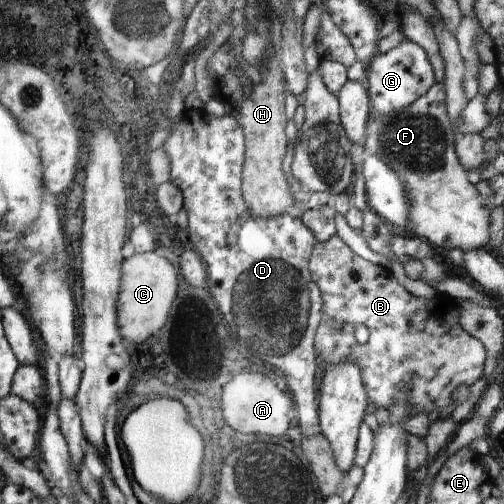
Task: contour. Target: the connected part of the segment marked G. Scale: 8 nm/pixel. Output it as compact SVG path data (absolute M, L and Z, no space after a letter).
M408 39L402 40L396 48L392 48L386 54L374 56L366 64L366 69L365 85L370 98L372 114L380 114L380 116L395 115L397 112L406 110L412 106L412 102L424 96L436 83L436 74L426 50Z

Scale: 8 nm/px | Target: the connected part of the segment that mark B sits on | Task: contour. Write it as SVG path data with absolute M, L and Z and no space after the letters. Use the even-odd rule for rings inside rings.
M337 235L326 242L316 242L308 269L322 298L320 326L317 327L313 342L316 355L328 365L352 360L360 368L362 384L368 394L369 403L388 409L400 394L406 392L410 398L410 417L417 414L432 414L436 410L440 414L439 418L448 418L457 407L452 392L458 386L471 387L483 376L487 358L486 348L478 338L467 334L458 324L458 320L454 322L448 320L448 318L458 318L459 304L452 296L436 293L436 296L430 300L414 297L394 278L390 269L371 264L358 254L354 254ZM430 318L432 322L436 320L440 322L442 318L442 336L440 336L440 328L434 332L432 328L428 330L428 326L420 326L420 324L428 324ZM336 323L341 325L339 329L335 328ZM360 325L366 326L370 331L370 338L366 344L358 343L354 336L356 327Z

